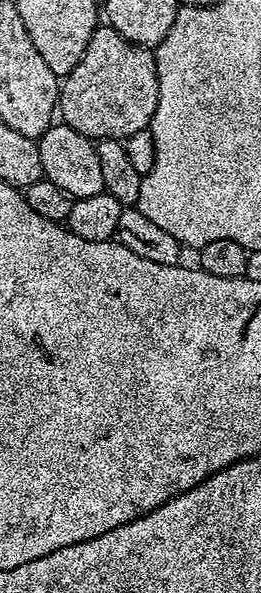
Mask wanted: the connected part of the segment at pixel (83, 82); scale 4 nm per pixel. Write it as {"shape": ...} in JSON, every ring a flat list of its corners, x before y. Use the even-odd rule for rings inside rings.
{"shape":[[109,25,96,26,93,37,89,37,89,45,77,61,77,65,62,80,59,89,58,114,68,127,77,129,86,139,117,139,127,141,130,135,139,135,148,130,151,118,157,109,157,65,155,56,148,48,137,47,130,43,121,33,117,33]]}

